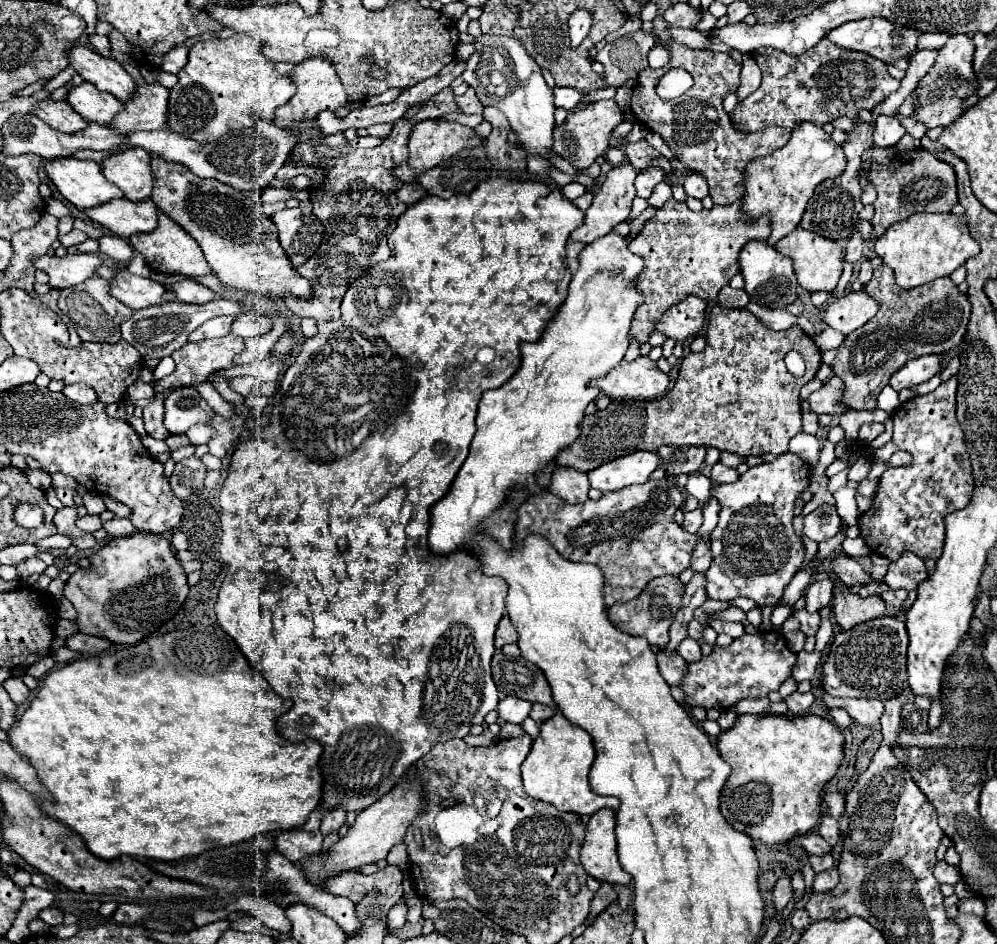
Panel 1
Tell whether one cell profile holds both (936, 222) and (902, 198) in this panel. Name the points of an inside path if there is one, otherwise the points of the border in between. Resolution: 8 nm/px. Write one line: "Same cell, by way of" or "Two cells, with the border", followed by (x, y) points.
Two cells, with the border (873, 239), (882, 237), (883, 233), (886, 233), (887, 229), (891, 228), (891, 225), (906, 221), (912, 216), (923, 213), (951, 212)

